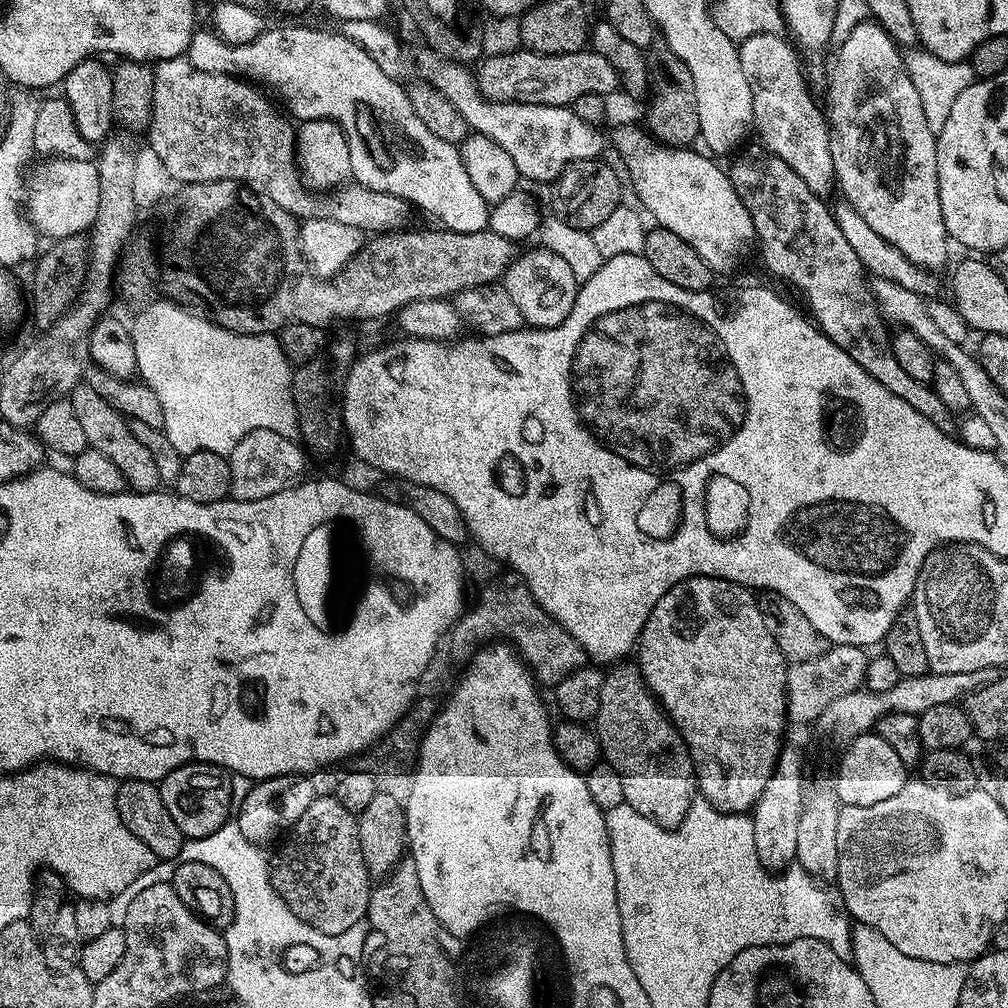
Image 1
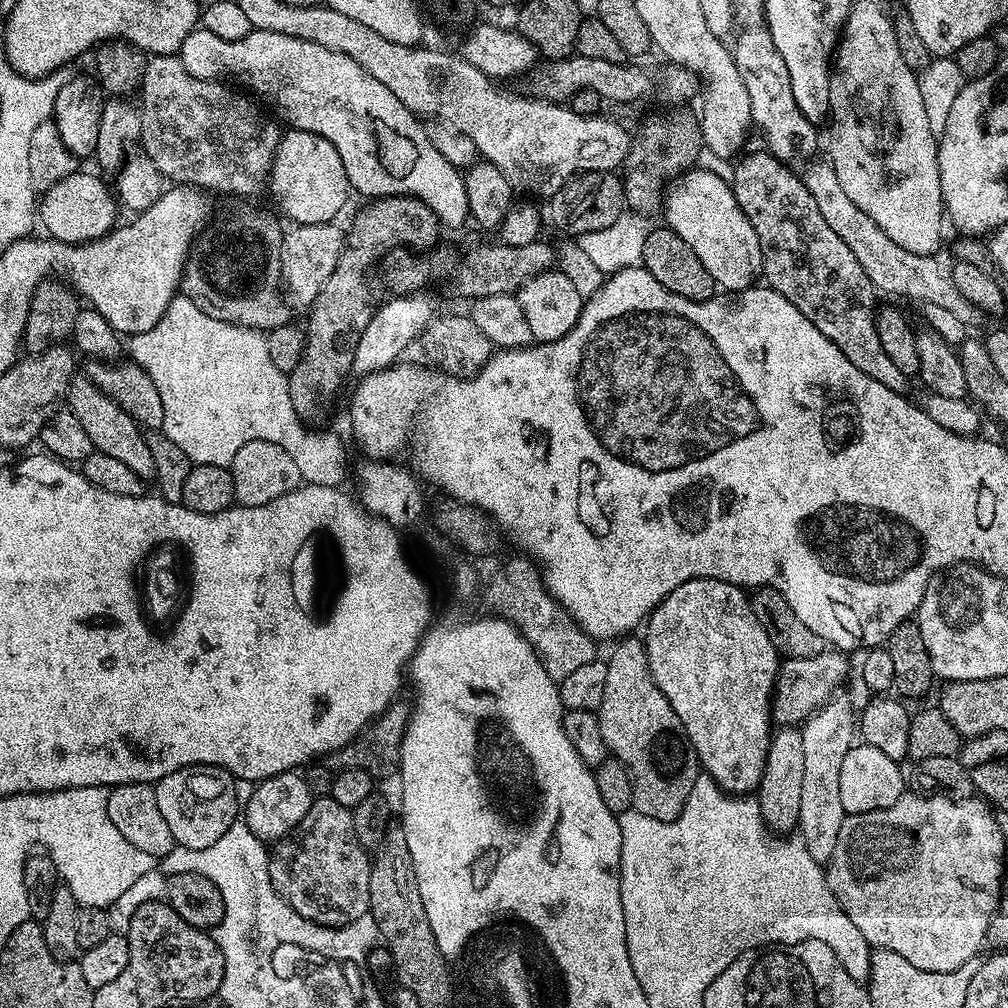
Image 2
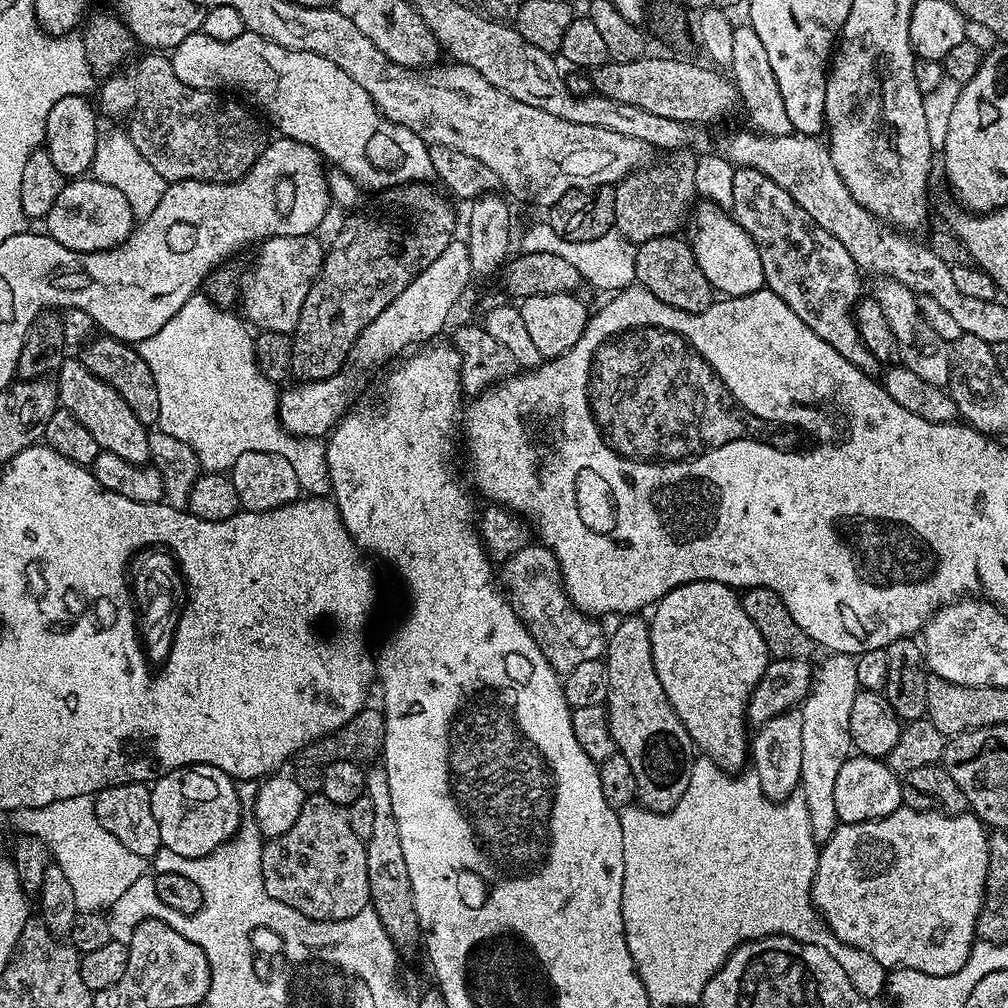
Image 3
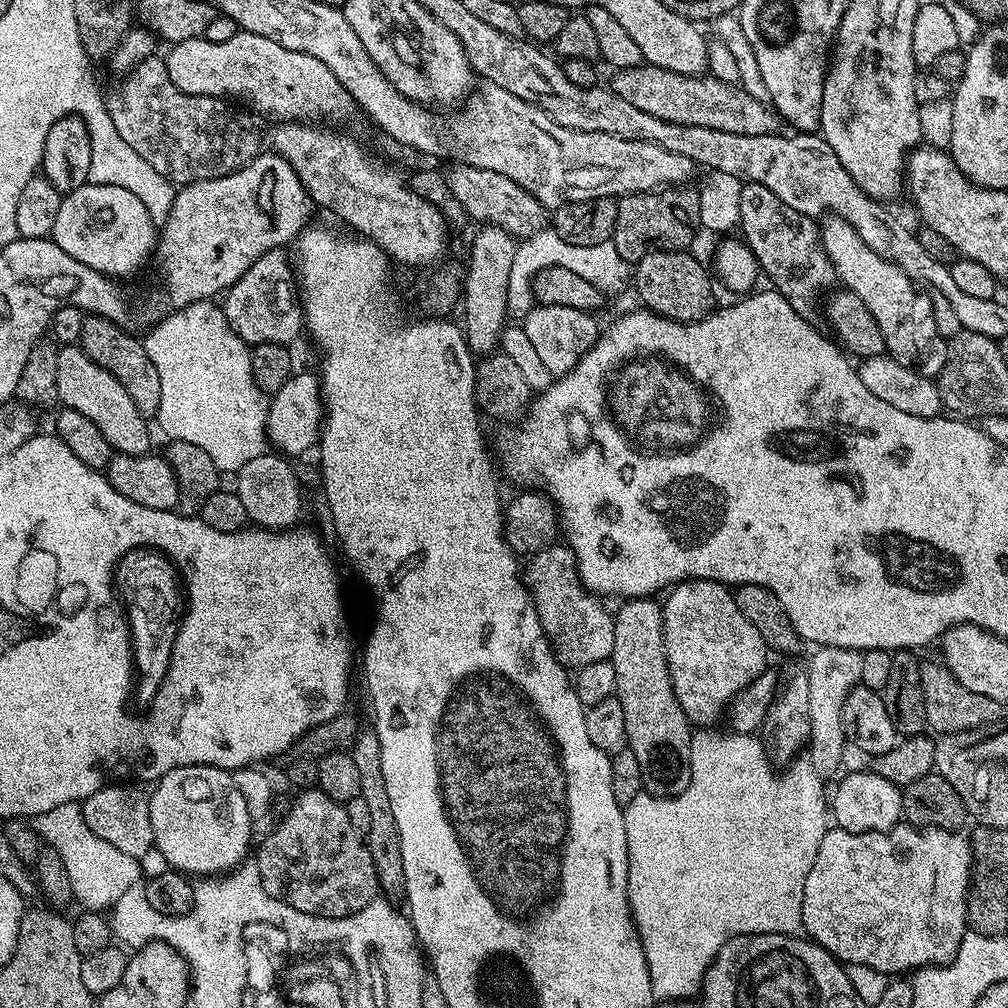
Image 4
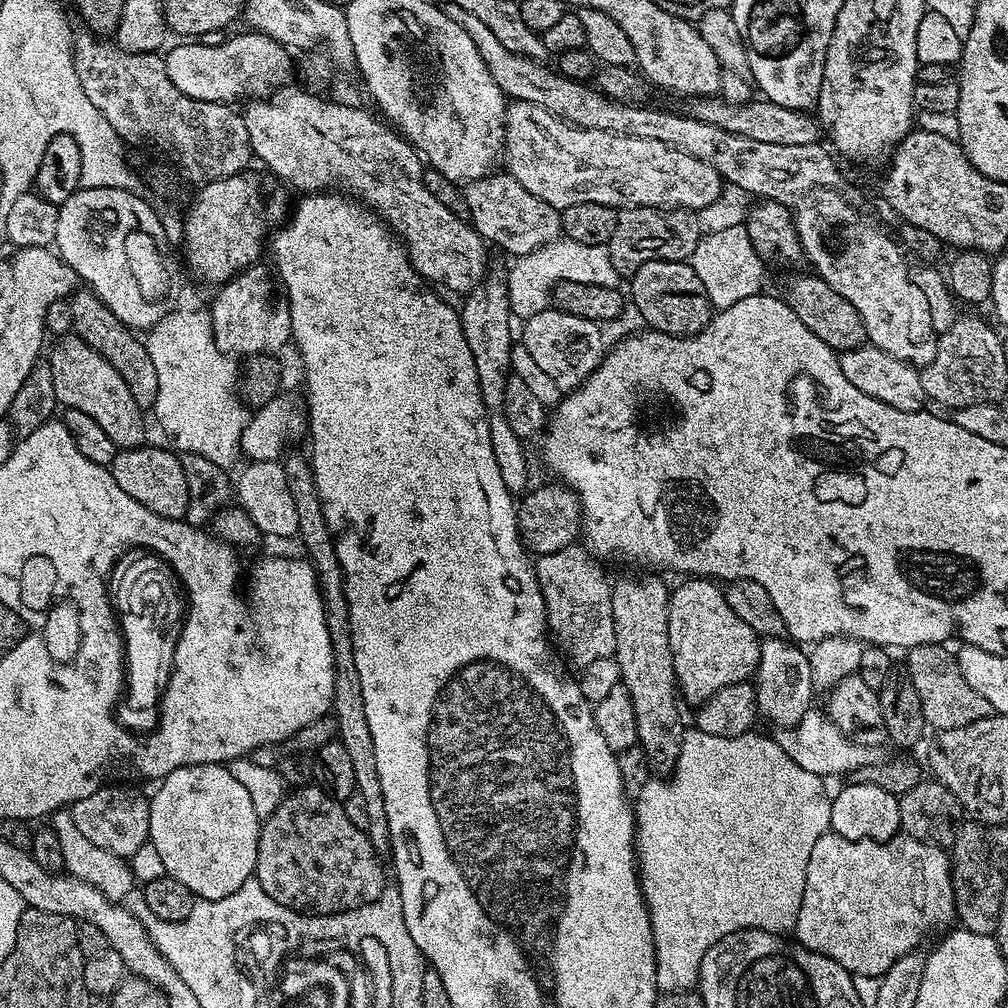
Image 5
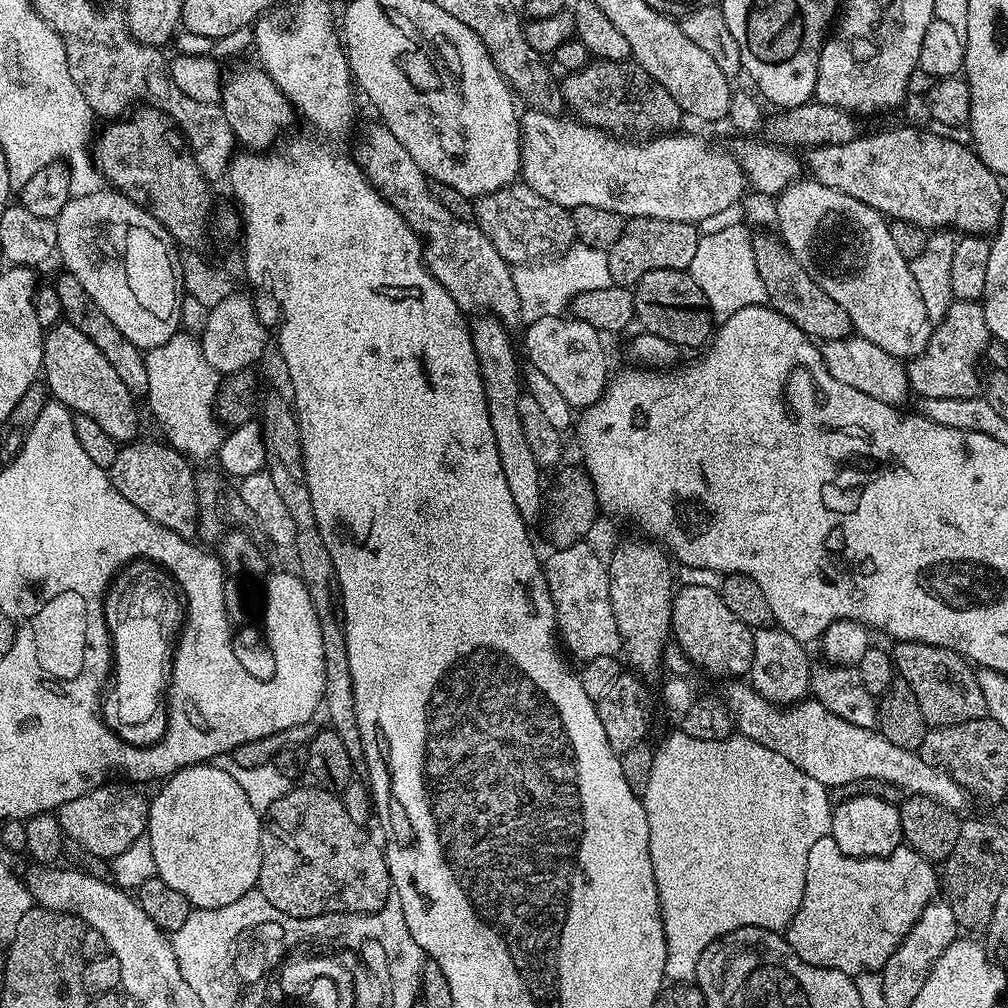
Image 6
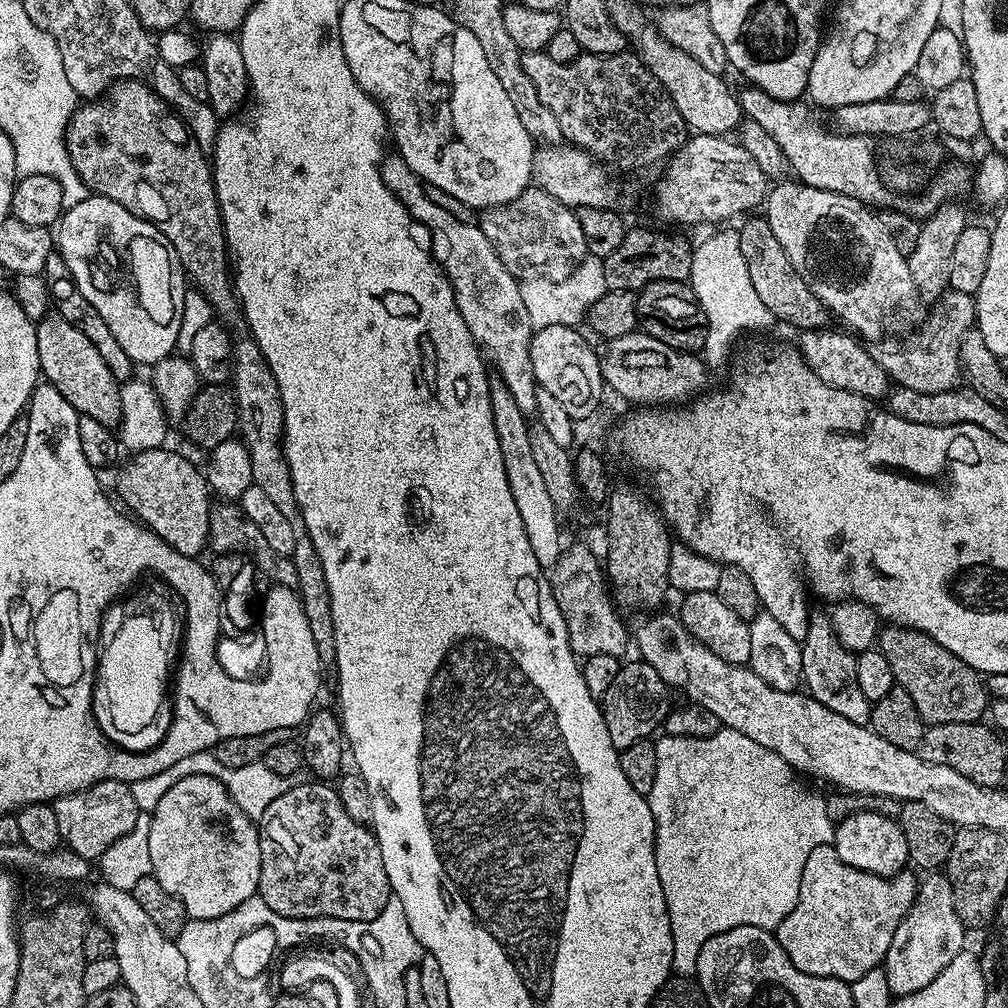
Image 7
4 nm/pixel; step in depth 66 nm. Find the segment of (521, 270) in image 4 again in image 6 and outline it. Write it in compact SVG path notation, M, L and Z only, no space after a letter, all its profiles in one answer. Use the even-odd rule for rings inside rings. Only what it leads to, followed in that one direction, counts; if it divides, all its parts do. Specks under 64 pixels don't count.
M579 242L557 258L515 267L512 277L518 295L521 321L526 324L538 321L539 318L563 315L574 296L588 290L606 289L612 284L607 251Z

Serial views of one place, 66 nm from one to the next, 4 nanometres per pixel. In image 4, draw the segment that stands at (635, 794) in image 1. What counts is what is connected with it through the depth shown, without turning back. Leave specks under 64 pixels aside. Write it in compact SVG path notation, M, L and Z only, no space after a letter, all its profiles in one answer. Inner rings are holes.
M628 598L621 603L624 605L620 609L615 609L614 650L610 657L614 666L614 682L616 683L614 695L618 702L622 702L622 715L626 718L627 748L634 754L634 758L638 758L638 766L642 769L644 791L650 793L651 796L677 796L678 794L682 794L682 790L686 790L686 786L690 786L690 782L692 781L692 737L694 735L694 728L686 718L686 714L674 694L674 686L670 682L670 672L666 666L666 658L664 657L664 614L661 605L659 603L655 604L654 601L655 599L652 598Z

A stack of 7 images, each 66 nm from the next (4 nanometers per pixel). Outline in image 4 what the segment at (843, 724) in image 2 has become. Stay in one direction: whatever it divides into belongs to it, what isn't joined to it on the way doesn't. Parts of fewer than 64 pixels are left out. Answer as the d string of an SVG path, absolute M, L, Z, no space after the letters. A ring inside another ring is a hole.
M817 647L816 652L806 660L808 685L810 686L810 763L817 772L827 774L840 764L844 756L844 727L842 726L842 706L846 702L851 688L860 684L862 658L854 648Z

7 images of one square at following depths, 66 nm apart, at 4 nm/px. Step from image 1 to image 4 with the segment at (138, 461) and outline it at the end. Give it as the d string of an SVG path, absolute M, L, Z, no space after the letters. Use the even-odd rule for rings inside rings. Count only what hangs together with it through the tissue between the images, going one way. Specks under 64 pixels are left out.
M78 346L61 347L57 354L57 398L66 408L78 410L78 414L90 418L98 431L110 442L113 453L122 456L149 455L152 436L148 433L149 421L142 414L138 414L138 406L134 406L130 394L114 374L102 370L98 362L94 362Z

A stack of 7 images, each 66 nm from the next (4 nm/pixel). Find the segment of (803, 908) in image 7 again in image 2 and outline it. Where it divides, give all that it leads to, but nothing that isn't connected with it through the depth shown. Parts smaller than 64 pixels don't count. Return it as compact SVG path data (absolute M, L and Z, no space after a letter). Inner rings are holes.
M939 794L915 795L902 795L898 798L898 802L894 802L894 806L886 806L882 810L874 810L870 814L845 815L842 830L838 830L838 842L834 845L834 854L826 865L828 885L838 898L842 910L850 918L850 922L854 922L854 926L858 926L858 930L862 930L862 938L866 938L866 942L873 949L885 948L894 954L902 954L902 958L906 958L906 962L910 962L910 966L918 966L918 970L953 972L962 966L972 964L975 956L980 952L980 947L982 949L985 947L988 927L1000 904L1000 893L1005 887L1004 832L1000 829L999 822L996 821L997 813L983 798L951 801L947 796Z

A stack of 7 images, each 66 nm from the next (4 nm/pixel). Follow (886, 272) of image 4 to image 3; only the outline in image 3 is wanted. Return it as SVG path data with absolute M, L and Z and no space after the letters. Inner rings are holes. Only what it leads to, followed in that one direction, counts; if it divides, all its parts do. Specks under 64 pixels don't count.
M881 279L879 283L880 285L874 291L874 297L881 304L886 319L893 327L894 338L899 348L899 359L904 359L901 360L903 367L914 370L914 374L918 374L918 378L939 388L944 388L950 378L952 366L950 344L940 338L933 326L930 326L930 323L923 317L917 293L911 292L897 280Z

